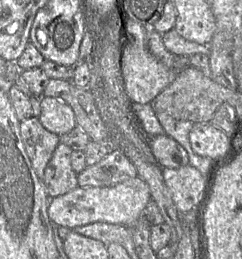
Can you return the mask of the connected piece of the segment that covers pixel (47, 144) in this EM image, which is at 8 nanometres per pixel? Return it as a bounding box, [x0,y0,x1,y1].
[20,117,60,180]

